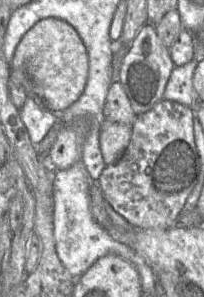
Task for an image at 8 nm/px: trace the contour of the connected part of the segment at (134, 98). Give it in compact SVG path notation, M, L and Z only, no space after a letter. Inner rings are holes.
M147 22L129 45L129 50L118 73L118 80L124 87L136 115L149 111L163 98L174 67L170 49L165 47L159 39L155 26Z

